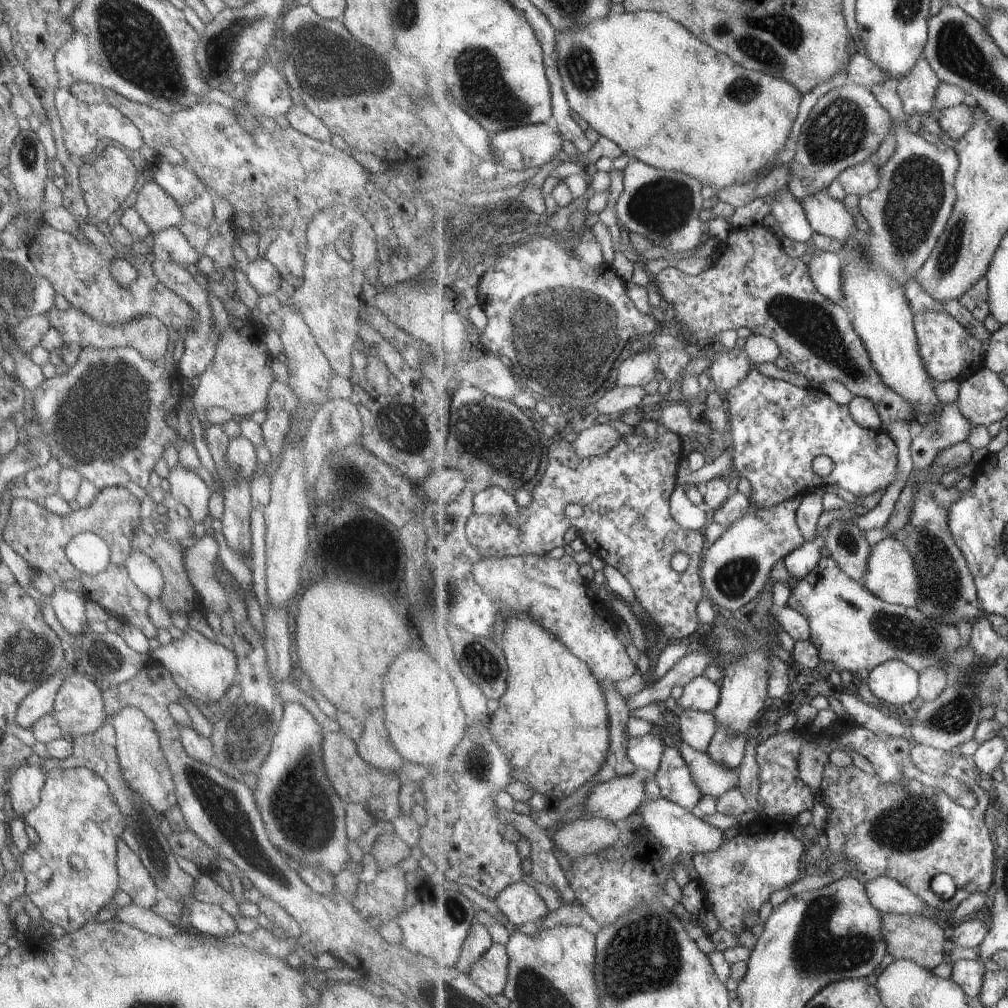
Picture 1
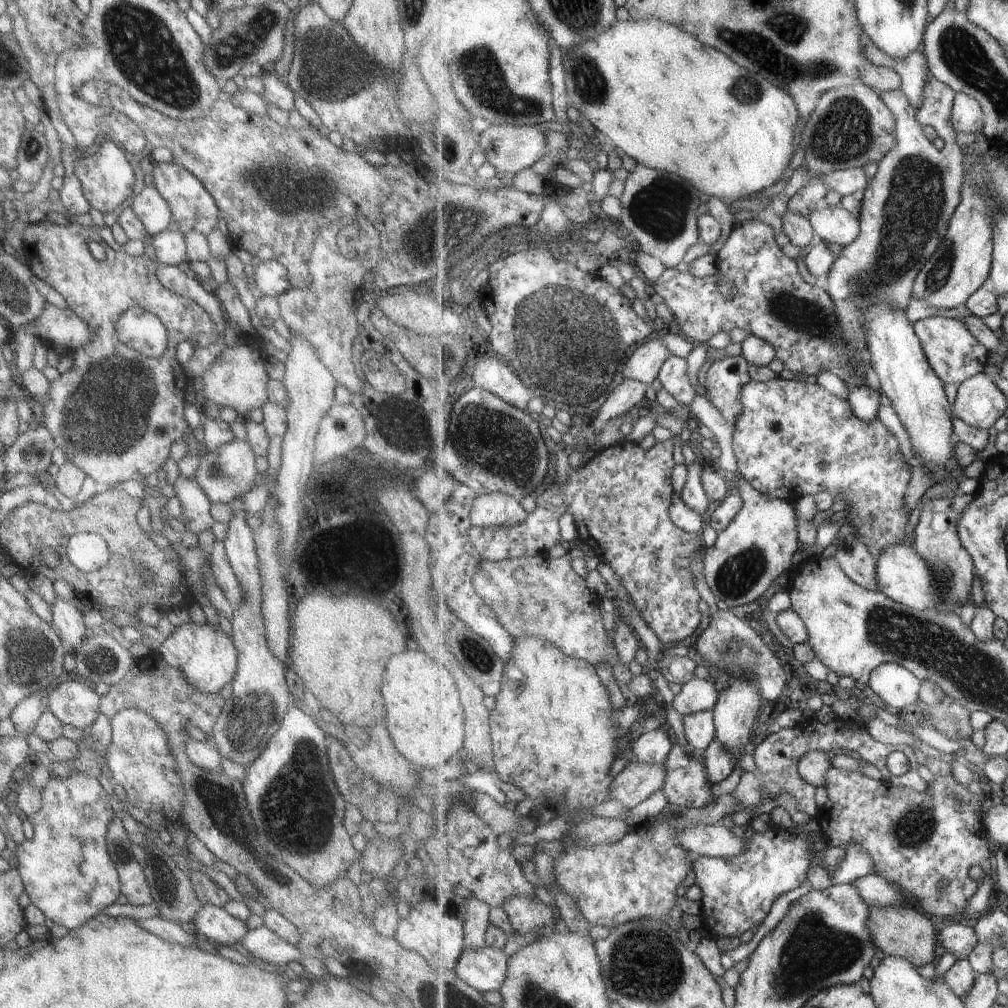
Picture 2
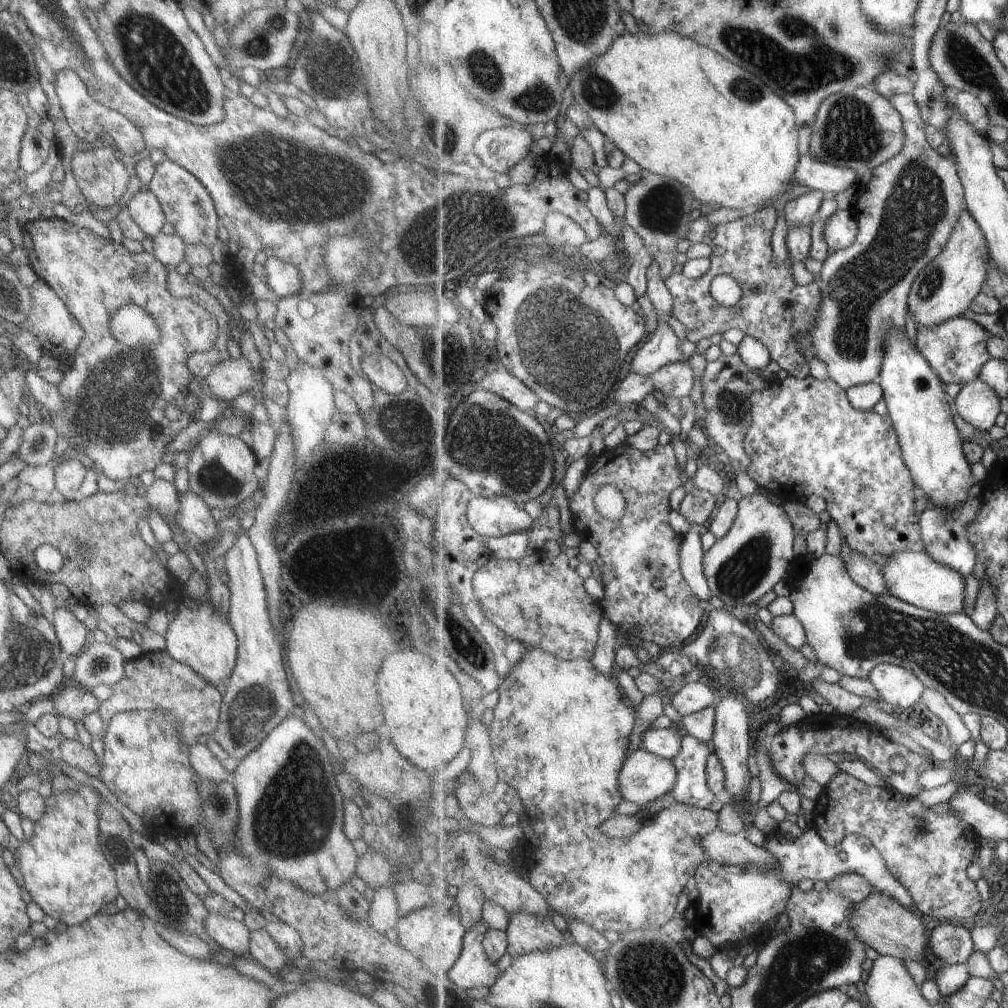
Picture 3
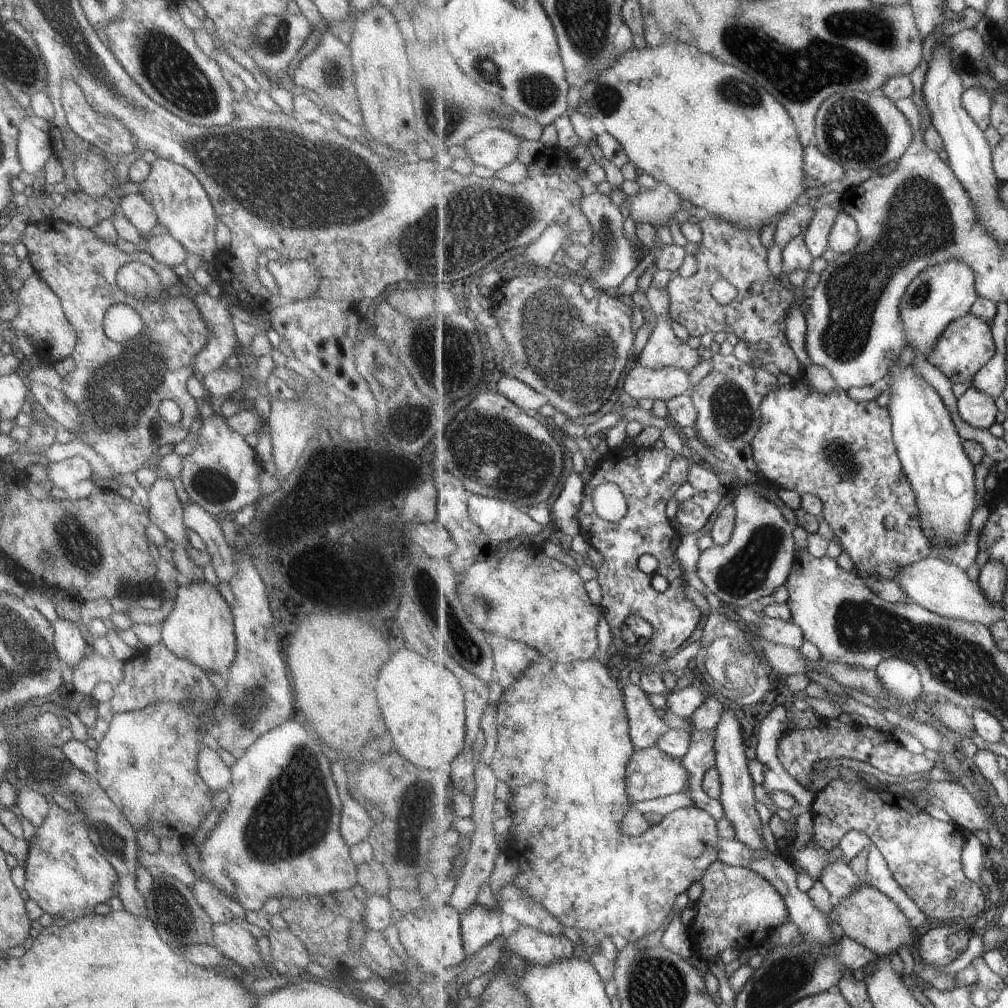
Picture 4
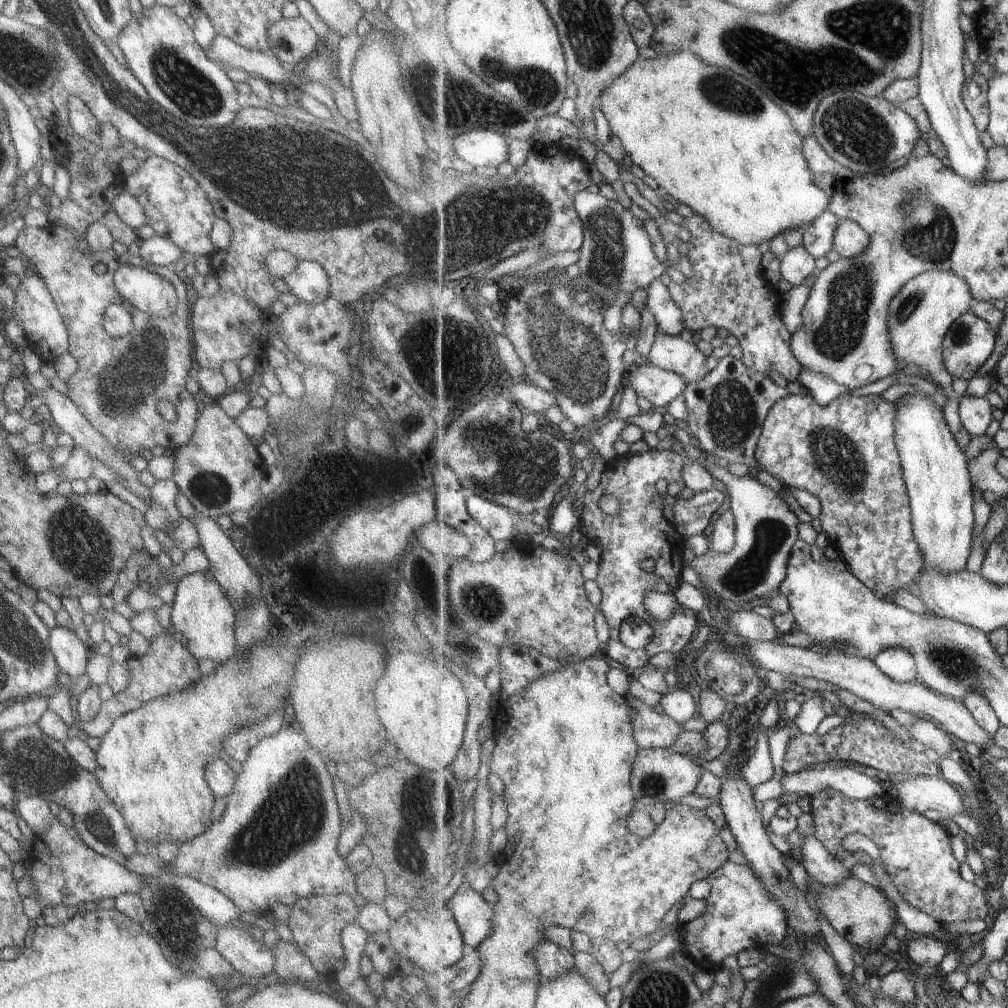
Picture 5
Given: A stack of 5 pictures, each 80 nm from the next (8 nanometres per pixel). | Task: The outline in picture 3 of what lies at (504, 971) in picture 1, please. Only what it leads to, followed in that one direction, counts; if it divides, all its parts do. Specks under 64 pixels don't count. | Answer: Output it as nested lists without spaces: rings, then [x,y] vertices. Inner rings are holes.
[[[483,922],[466,931],[464,952],[455,966],[448,972],[448,977],[462,989],[491,988],[499,980],[499,970],[493,964],[483,948],[485,932],[491,927]]]

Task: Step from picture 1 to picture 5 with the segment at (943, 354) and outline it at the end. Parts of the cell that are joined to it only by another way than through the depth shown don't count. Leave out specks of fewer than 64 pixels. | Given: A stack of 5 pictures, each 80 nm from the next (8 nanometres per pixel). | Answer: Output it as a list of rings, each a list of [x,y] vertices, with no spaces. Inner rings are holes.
[[[972,310],[952,324],[944,342],[944,359],[954,378],[971,381],[996,349],[997,330]]]

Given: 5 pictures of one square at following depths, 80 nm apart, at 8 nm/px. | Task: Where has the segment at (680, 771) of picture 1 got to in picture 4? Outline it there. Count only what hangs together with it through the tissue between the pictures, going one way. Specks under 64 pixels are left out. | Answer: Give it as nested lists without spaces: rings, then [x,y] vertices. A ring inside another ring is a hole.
[[[693,730],[691,733],[692,743],[689,752],[682,758],[690,774],[686,792],[695,805],[720,821],[725,816],[720,799],[711,798],[703,788],[703,779],[707,771],[716,766],[716,732]]]

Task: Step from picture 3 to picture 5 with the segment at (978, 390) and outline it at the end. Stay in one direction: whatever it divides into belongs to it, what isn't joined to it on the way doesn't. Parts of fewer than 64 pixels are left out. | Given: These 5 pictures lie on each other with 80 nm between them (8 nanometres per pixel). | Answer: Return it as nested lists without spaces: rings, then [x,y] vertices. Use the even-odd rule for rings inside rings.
[[[964,395],[959,403],[959,417],[972,437],[980,437],[994,419],[994,408],[987,398]]]

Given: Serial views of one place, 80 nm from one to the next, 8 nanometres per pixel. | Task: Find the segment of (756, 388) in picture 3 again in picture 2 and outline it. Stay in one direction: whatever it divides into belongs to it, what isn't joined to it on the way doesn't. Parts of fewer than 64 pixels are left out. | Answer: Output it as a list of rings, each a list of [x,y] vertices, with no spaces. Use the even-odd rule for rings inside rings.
[[[742,354],[736,357],[720,357],[705,374],[706,398],[721,412],[734,432],[744,413],[743,387],[752,381],[747,364],[747,359]]]

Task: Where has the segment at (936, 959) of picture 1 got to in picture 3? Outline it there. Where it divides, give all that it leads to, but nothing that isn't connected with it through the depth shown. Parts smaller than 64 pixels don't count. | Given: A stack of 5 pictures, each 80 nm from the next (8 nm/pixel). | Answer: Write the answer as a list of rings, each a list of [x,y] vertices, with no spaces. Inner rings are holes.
[[[875,890],[864,901],[859,901],[850,918],[855,934],[880,955],[889,955],[899,960],[918,962],[930,948],[930,938],[920,912],[905,908],[896,898]]]

